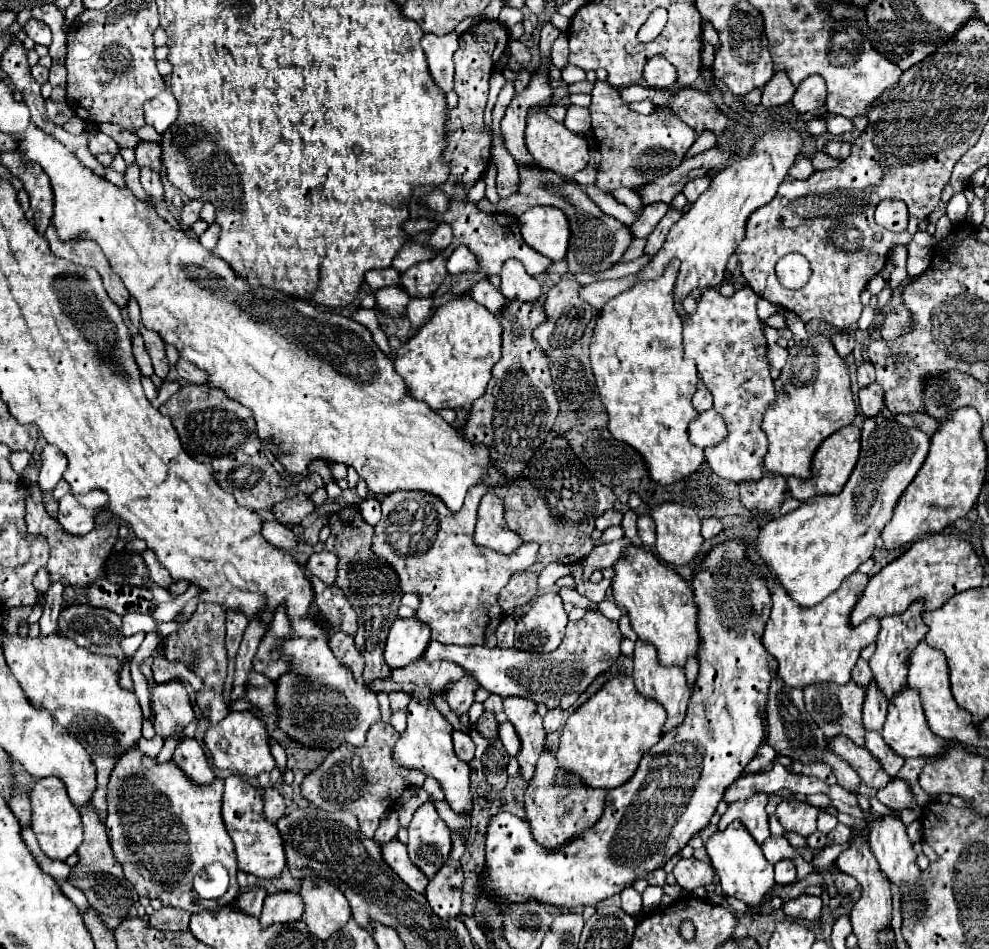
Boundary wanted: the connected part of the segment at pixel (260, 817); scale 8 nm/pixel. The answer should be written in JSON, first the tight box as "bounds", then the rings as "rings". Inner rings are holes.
{"bounds":[223,775,285,879],"rings":[[[229,775],[225,779],[225,793],[223,793],[223,821],[227,827],[229,837],[233,839],[239,869],[251,873],[259,879],[279,879],[285,867],[285,853],[279,831],[273,823],[265,821],[263,813],[263,799],[259,789],[247,783],[243,777]]]}

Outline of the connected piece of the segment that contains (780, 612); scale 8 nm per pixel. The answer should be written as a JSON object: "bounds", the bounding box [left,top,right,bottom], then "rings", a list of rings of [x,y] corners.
{"bounds":[763,573,879,689],"rings":[[[853,573],[853,577],[847,577],[841,583],[841,589],[837,589],[837,593],[829,595],[825,601],[821,601],[821,605],[815,605],[811,609],[803,609],[801,605],[797,605],[793,599],[789,599],[789,595],[779,583],[773,583],[771,587],[773,609],[763,633],[763,645],[777,659],[779,663],[777,675],[783,679],[787,687],[803,689],[807,685],[815,685],[821,681],[837,685],[849,683],[851,671],[855,667],[855,661],[859,659],[861,649],[873,643],[879,633],[877,619],[863,621],[859,629],[853,629],[849,625],[851,609],[861,597],[861,591],[865,589],[867,581],[869,581],[867,575]]]}

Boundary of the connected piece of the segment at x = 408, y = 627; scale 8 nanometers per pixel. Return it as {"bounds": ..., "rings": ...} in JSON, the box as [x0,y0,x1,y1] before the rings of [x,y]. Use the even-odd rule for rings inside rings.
{"bounds":[385,619,431,669],"rings":[[[397,619],[389,631],[385,645],[385,663],[391,669],[401,669],[423,657],[431,641],[429,625],[413,619]]]}

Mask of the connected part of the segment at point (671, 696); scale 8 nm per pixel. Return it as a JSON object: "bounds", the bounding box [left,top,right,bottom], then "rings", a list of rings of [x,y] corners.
{"bounds":[633,641,691,733],"rings":[[[637,641],[635,643],[635,655],[633,655],[633,663],[635,663],[635,671],[633,671],[633,679],[635,679],[635,687],[637,691],[647,697],[657,701],[659,705],[665,707],[667,711],[667,721],[663,725],[663,733],[679,727],[685,719],[685,711],[687,711],[687,703],[691,697],[691,691],[687,689],[687,681],[685,681],[685,671],[681,667],[663,667],[657,661],[657,651],[653,645]]]}

